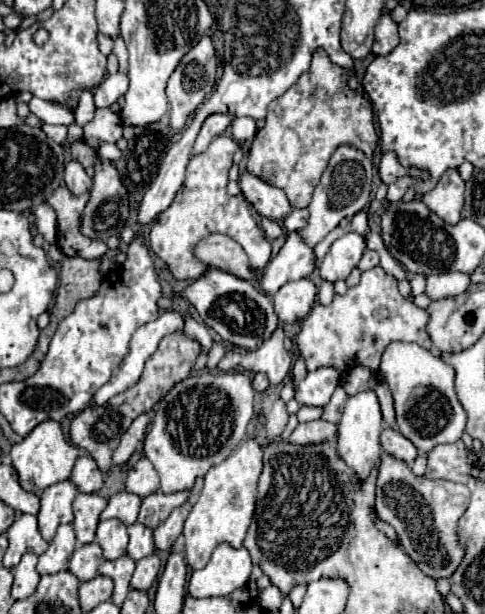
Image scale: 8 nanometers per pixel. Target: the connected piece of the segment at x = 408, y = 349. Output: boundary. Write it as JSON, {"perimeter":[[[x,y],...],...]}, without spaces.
{"perimeter":[[[390,343],[382,357],[380,373],[394,395],[398,431],[406,435],[418,451],[428,453],[440,443],[454,443],[466,427],[466,411],[454,393],[454,367],[438,353],[418,343]]]}

